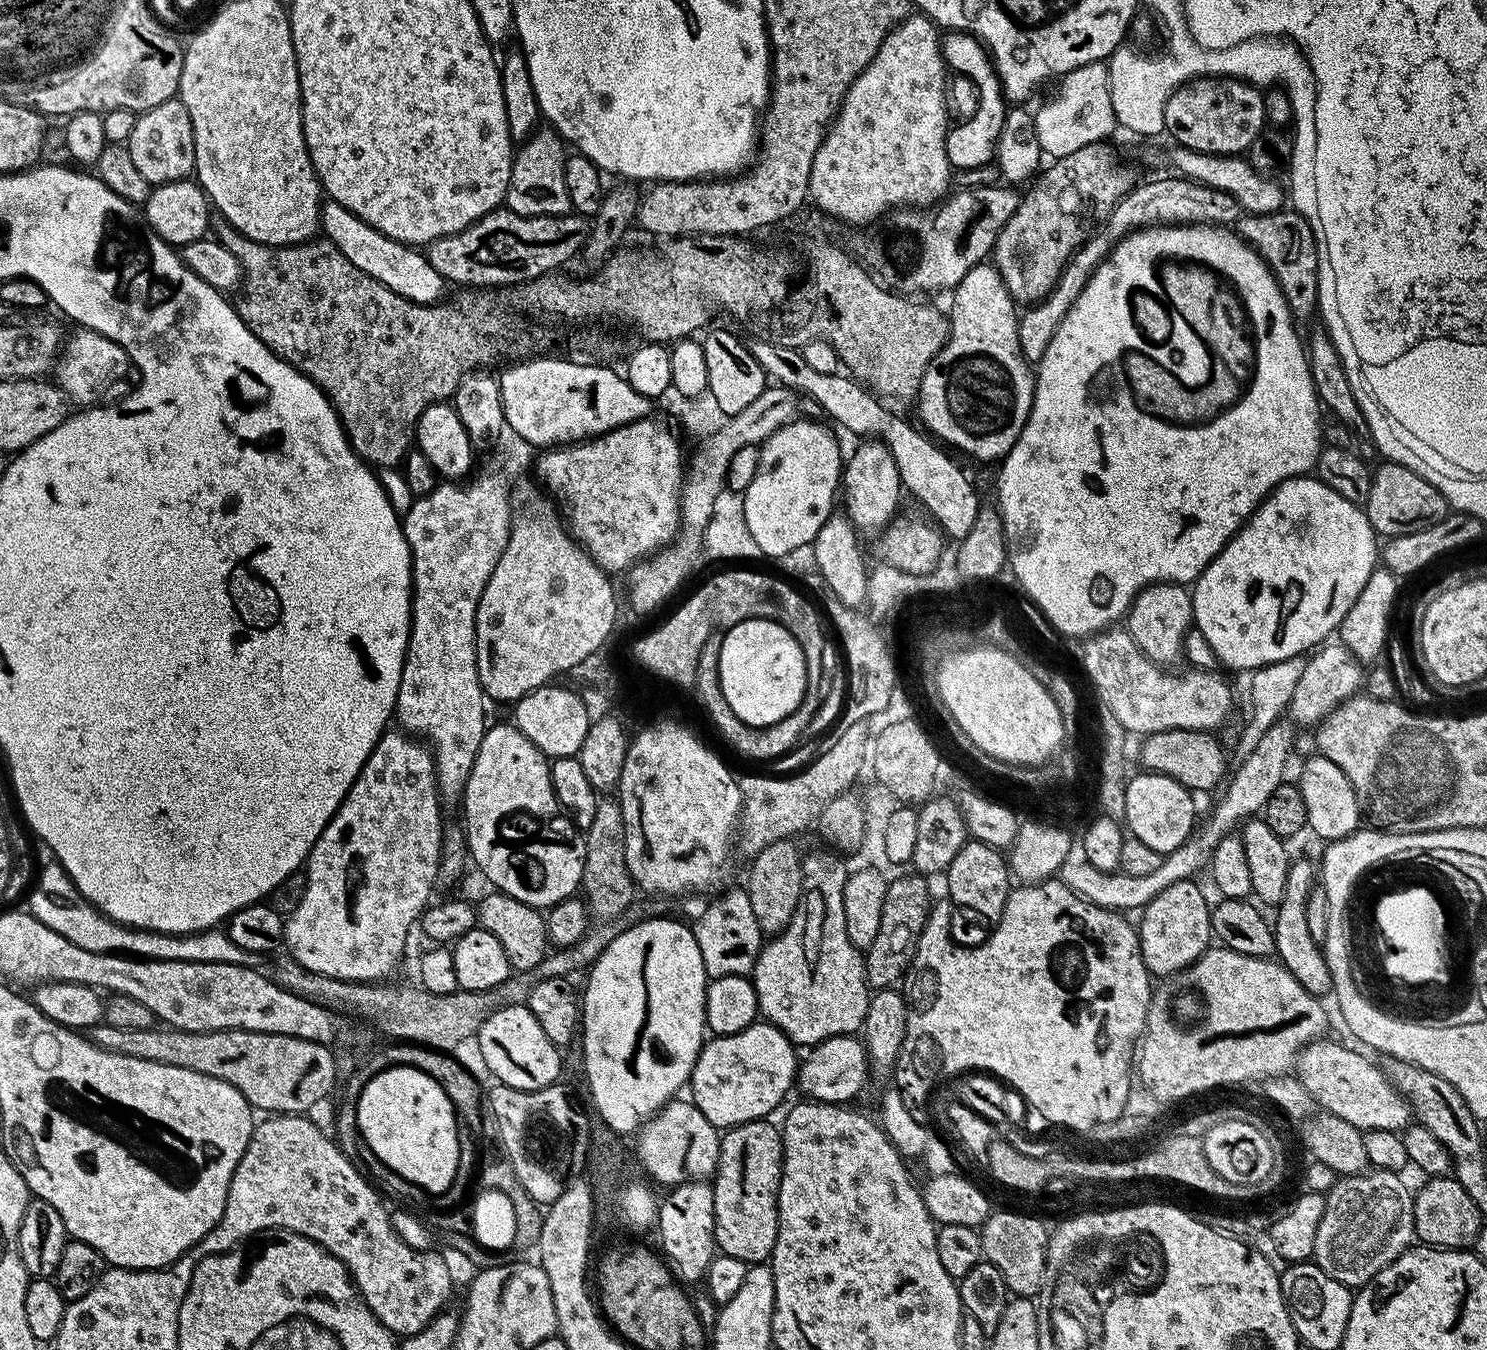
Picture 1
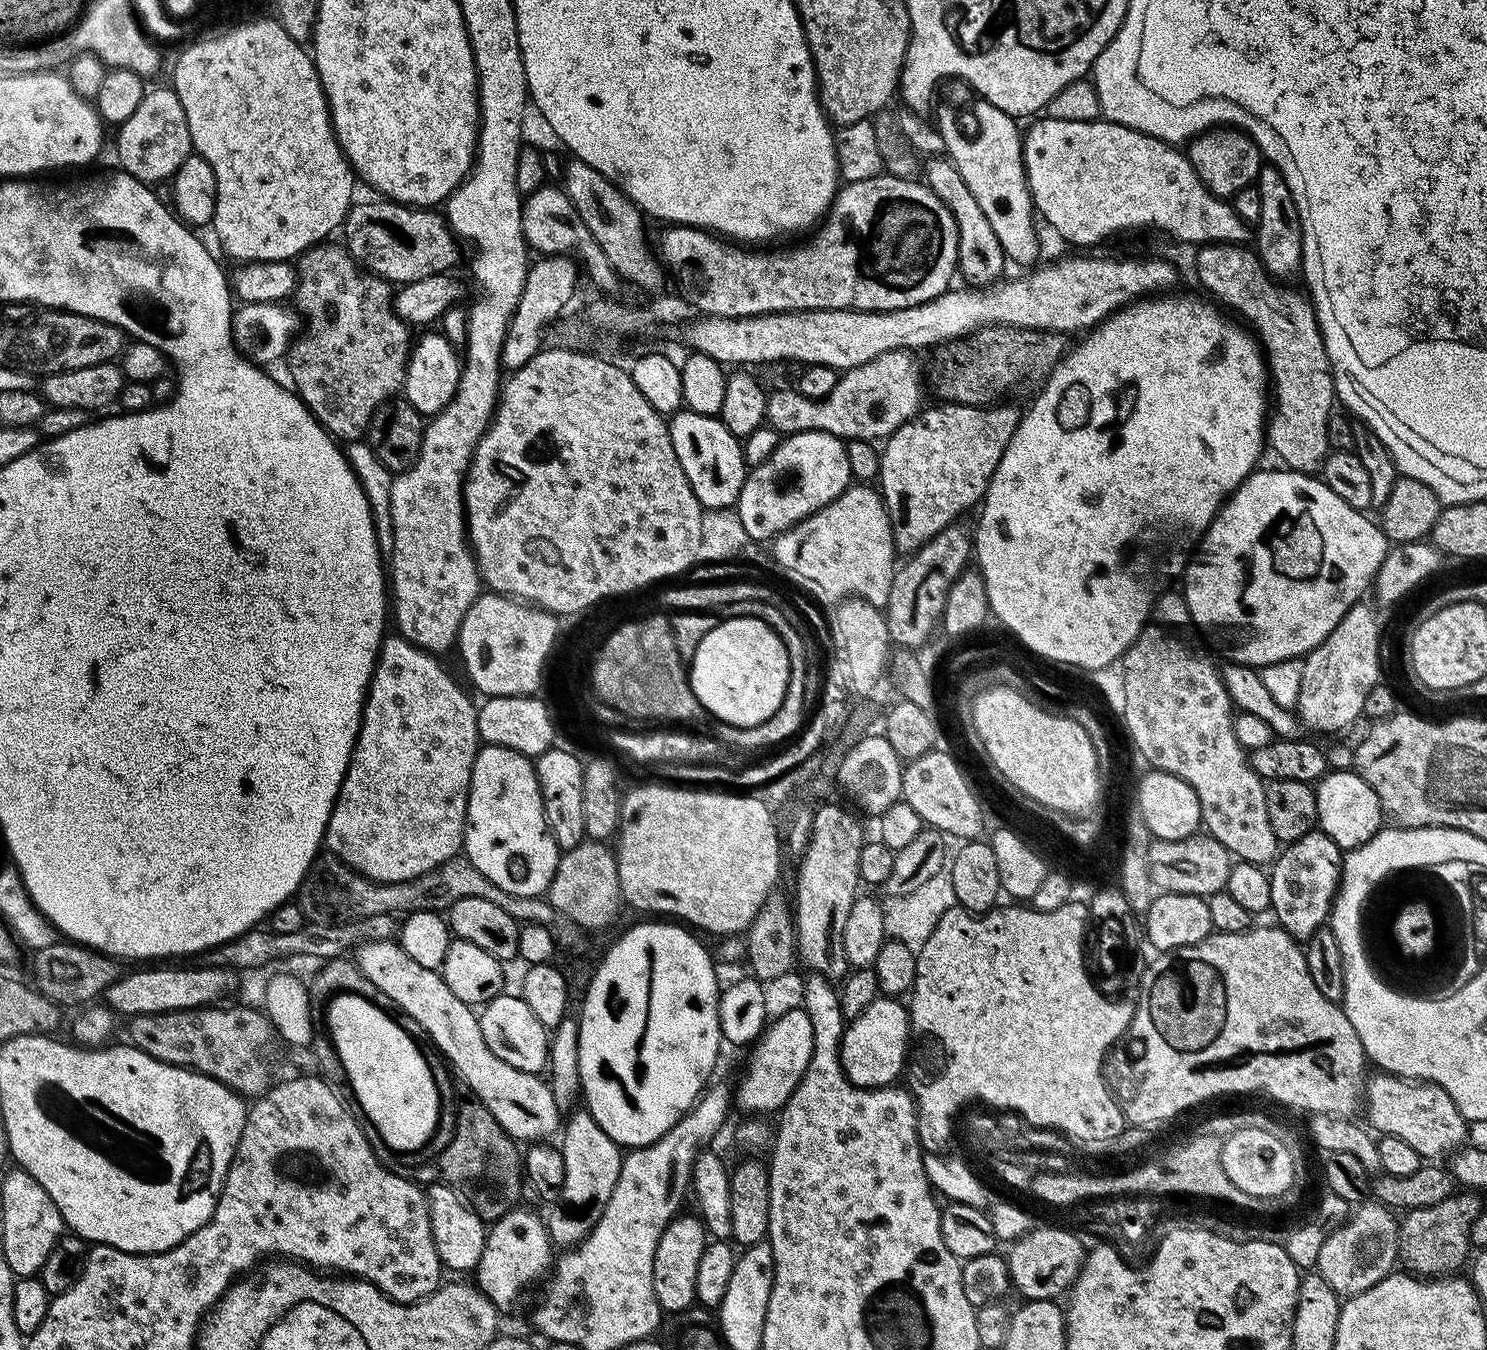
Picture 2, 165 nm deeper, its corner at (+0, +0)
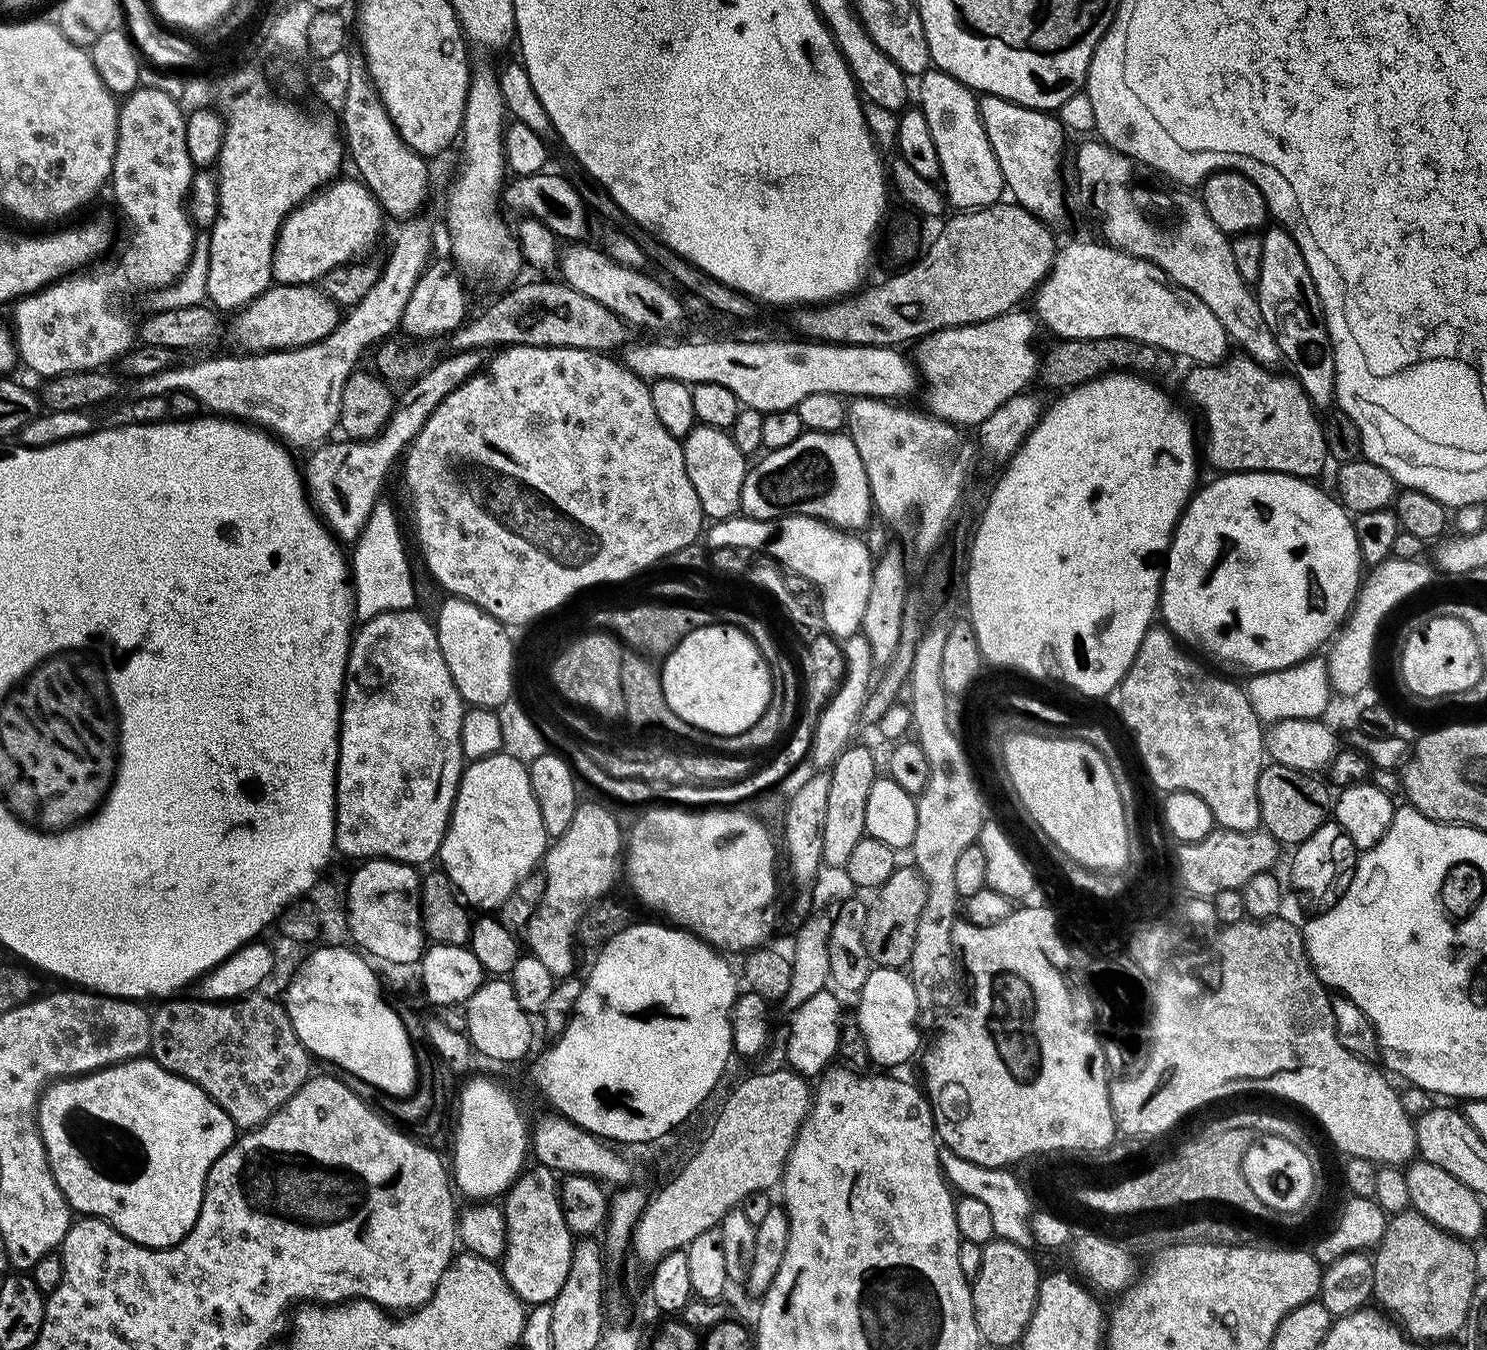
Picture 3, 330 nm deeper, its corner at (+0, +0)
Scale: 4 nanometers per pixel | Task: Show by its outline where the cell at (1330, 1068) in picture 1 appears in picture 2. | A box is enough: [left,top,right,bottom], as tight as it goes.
[1362,1074,1469,1158]

